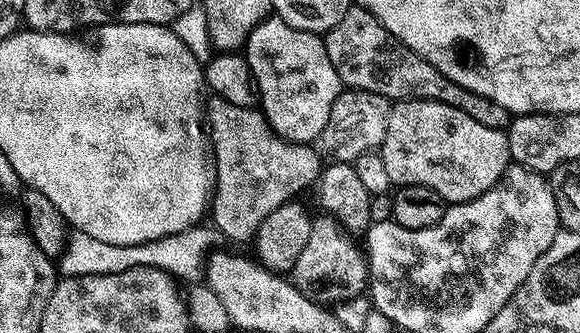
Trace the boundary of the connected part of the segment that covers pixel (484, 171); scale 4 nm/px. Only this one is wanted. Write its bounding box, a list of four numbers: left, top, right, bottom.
[380,101,512,203]

